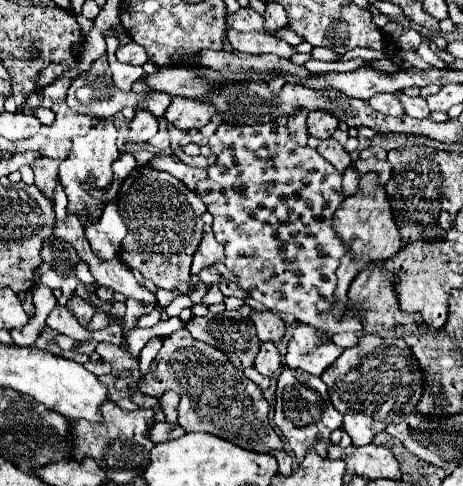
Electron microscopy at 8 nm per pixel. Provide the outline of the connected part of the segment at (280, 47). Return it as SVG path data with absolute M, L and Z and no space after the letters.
M229 29L227 41L233 45L235 51L251 53L251 55L275 53L279 57L289 59L295 53L289 43L285 43L283 39L277 39L269 33L263 33L263 31L235 31L235 29Z

